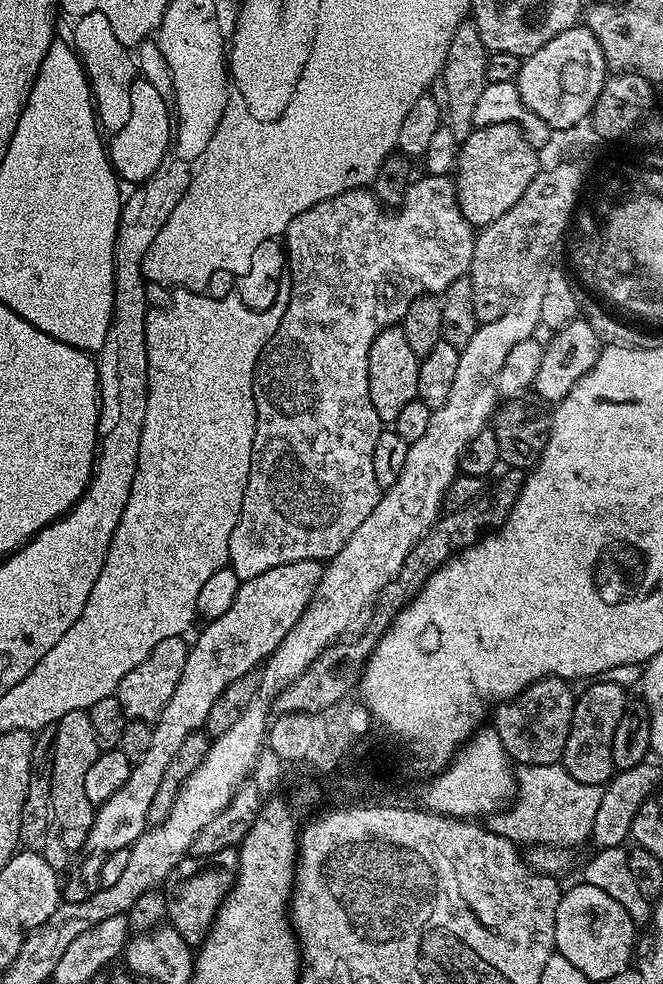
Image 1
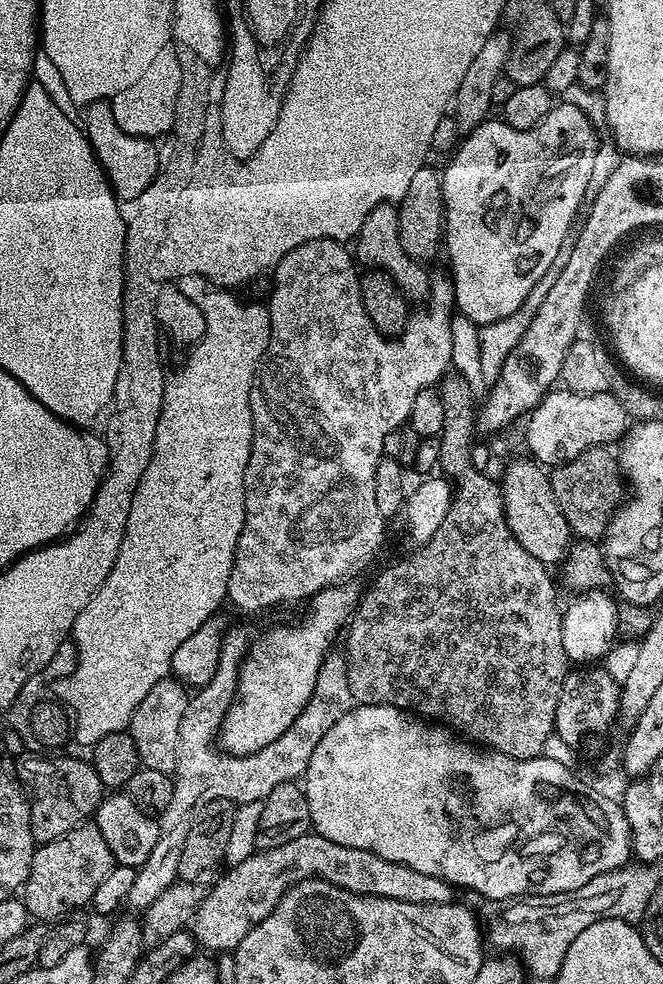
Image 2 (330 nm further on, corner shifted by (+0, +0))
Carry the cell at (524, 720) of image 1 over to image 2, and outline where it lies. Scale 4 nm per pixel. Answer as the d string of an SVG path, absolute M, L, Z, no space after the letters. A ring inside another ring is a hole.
M457 374L445 375L444 379L440 381L438 385L438 391L442 398L442 411L443 421L442 430L438 437L440 442L440 462L438 465L439 471L444 471L450 479L456 483L456 488L452 492L452 505L450 510L446 510L446 518L442 518L442 526L438 526L438 530L434 530L434 538L430 538L430 542L419 545L415 549L416 553L413 554L409 560L400 560L397 564L392 564L372 585L369 586L368 592L366 591L361 595L356 611L352 613L350 617L350 623L346 628L346 636L348 632L348 652L346 651L346 659L348 662L348 681L350 682L350 694L352 695L353 701L356 704L385 704L386 706L394 706L395 708L402 708L409 714L415 714L429 722L435 722L441 726L447 726L452 729L453 732L459 734L461 737L467 738L469 741L475 742L477 745L483 746L485 749L501 752L506 754L510 758L518 758L519 760L529 760L535 756L541 755L546 746L546 738L550 738L554 735L556 730L556 715L558 714L558 694L562 694L562 682L568 677L570 671L570 659L566 650L563 648L563 618L564 613L562 611L562 604L556 601L556 584L552 581L549 565L538 562L538 558L534 558L534 554L530 554L523 548L522 542L518 542L518 538L514 538L514 534L510 530L510 526L506 522L506 514L504 513L504 499L500 493L499 483L494 479L491 480L487 476L488 472L481 470L471 464L471 450L472 445L477 443L478 436L478 397L471 392L470 384L466 382L466 378Z

